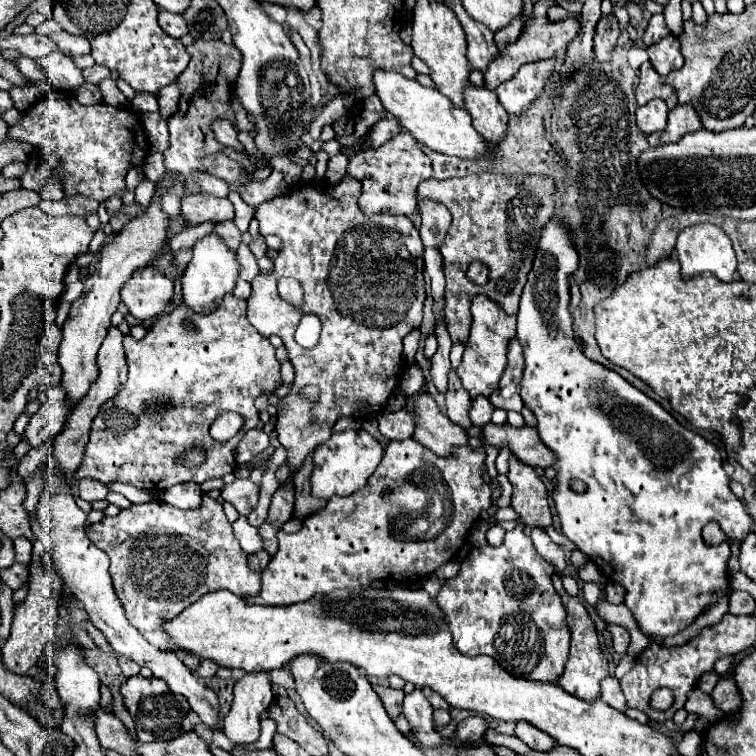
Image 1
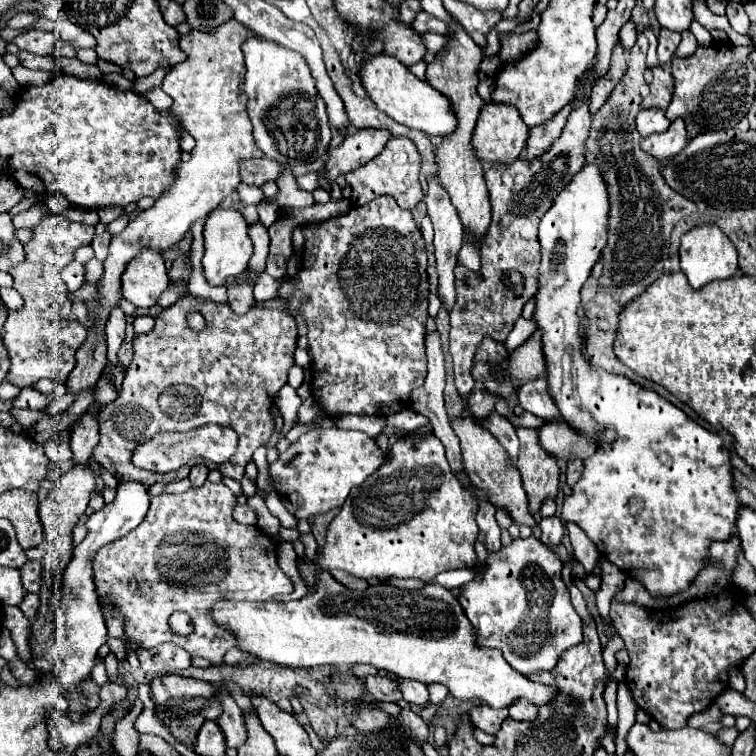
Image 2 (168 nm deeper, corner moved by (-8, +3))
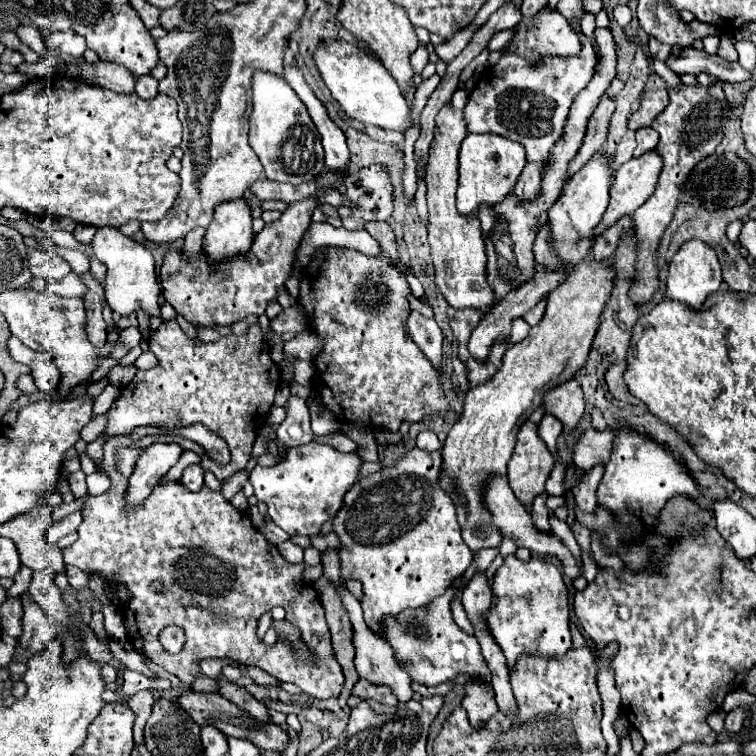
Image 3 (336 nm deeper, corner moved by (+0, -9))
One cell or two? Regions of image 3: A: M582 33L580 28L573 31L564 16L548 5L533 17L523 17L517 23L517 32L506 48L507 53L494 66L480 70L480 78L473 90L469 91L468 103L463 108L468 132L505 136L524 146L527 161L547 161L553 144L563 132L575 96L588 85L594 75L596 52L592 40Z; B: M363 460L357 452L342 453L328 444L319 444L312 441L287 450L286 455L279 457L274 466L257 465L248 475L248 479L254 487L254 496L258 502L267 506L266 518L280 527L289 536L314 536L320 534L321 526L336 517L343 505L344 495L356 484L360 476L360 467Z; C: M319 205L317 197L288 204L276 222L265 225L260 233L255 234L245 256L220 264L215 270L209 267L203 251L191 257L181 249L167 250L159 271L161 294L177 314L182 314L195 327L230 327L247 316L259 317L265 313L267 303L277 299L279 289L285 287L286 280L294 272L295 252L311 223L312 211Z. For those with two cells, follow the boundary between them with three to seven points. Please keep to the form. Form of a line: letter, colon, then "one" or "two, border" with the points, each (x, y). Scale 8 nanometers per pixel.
A: two, border (575, 31), (580, 45), (575, 55), (539, 56), (530, 61), (515, 52), (507, 53)
B: one
C: one

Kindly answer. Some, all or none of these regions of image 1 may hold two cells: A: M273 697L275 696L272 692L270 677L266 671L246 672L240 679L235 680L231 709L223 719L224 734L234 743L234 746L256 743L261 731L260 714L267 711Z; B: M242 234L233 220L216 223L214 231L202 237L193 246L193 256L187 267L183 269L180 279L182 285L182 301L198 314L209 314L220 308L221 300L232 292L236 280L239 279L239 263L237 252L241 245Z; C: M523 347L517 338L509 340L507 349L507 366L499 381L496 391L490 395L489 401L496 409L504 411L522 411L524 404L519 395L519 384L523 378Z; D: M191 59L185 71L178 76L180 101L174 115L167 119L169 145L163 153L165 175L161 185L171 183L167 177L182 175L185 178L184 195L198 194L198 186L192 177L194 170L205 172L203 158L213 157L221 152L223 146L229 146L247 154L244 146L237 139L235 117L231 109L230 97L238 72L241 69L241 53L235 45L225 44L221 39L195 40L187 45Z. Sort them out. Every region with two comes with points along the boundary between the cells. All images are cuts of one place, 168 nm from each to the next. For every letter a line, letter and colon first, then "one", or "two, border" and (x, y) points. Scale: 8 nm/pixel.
A: one
B: two, border (213, 231), (230, 250), (236, 252)
C: one
D: two, border (234, 125), (225, 117), (214, 118), (211, 121), (210, 127), (213, 135), (223, 145)

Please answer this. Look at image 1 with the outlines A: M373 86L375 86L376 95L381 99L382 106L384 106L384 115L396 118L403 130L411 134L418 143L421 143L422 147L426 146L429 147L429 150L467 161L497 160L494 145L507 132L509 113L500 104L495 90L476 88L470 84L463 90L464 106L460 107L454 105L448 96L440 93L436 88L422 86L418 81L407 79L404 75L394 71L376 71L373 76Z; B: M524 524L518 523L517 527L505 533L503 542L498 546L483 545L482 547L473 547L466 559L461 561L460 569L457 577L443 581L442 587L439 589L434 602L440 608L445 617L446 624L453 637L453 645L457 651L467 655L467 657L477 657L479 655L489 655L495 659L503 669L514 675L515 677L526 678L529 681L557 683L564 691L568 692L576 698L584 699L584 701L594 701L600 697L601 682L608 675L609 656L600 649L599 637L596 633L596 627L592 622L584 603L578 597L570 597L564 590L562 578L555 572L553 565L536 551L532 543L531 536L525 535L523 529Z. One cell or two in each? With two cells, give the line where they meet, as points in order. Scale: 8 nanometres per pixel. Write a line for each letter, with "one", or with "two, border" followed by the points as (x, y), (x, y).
A: two, border (464, 105), (471, 117), (472, 126), (493, 145)
B: two, border (554, 571), (550, 577), (564, 607), (570, 636), (567, 660), (557, 684)

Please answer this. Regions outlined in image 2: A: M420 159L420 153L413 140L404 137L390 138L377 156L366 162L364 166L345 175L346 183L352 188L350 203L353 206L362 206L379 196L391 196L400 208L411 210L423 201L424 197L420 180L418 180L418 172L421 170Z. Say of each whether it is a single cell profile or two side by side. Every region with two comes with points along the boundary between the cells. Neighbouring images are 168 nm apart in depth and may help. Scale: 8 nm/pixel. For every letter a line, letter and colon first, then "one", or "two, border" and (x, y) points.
A: one

